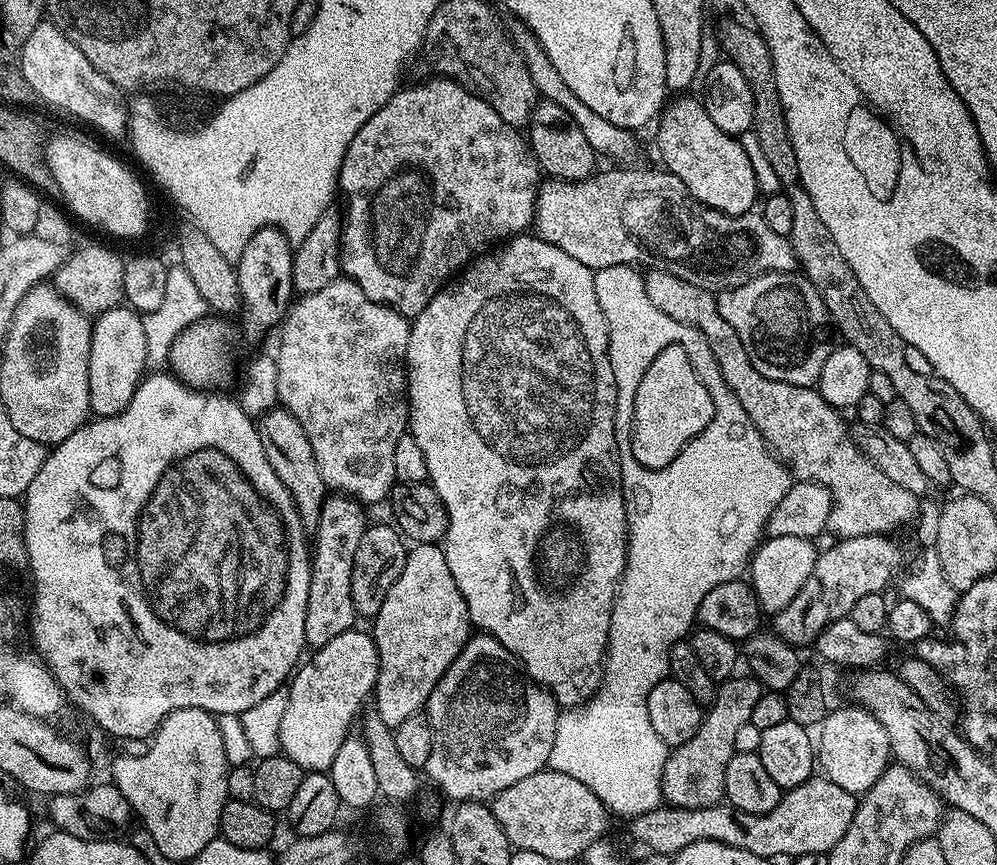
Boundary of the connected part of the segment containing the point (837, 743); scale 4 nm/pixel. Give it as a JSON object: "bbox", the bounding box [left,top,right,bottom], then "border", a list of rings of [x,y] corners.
{"bbox":[818,707,890,794],"border":[[[833,707],[825,716],[824,723],[819,725],[818,768],[830,782],[842,786],[842,790],[863,794],[888,769],[890,749],[886,730],[882,730],[882,722],[878,722],[878,718],[874,718],[874,714],[865,708],[851,707]]]}

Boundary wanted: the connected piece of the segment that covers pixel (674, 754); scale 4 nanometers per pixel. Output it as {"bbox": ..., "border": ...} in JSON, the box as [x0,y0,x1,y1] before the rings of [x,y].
{"bbox":[662,674,762,808],"border":[[[751,674],[733,675],[731,678],[723,681],[717,687],[716,696],[711,704],[707,705],[706,711],[702,716],[700,729],[690,738],[690,742],[682,742],[675,745],[669,751],[666,758],[666,766],[662,770],[662,790],[663,799],[674,808],[702,808],[714,807],[724,800],[724,775],[726,774],[726,762],[734,753],[734,738],[737,737],[737,731],[750,720],[751,711],[757,705],[762,693],[762,685],[756,681],[755,676]]]}

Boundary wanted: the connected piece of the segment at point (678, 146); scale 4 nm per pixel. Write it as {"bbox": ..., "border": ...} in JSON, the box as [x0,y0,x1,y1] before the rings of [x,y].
{"bbox":[656,94,758,216],"border":[[[692,94],[677,95],[673,99],[676,101],[665,110],[664,117],[660,120],[660,129],[656,132],[656,148],[660,151],[661,162],[664,163],[661,165],[678,178],[682,178],[686,190],[690,190],[690,194],[698,202],[731,216],[749,215],[757,207],[758,189],[754,178],[754,166],[750,166],[746,150],[742,150],[737,137],[722,130],[718,122],[710,118],[707,107],[699,99],[696,101],[694,97],[688,95]]]}

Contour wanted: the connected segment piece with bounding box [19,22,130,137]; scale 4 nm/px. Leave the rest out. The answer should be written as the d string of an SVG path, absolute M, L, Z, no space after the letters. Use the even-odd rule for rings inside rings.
M41 22L34 26L34 34L26 38L20 50L20 75L32 88L33 97L41 96L46 103L85 120L90 127L108 136L123 137L127 133L130 108L124 105L121 89L99 72L56 24Z

